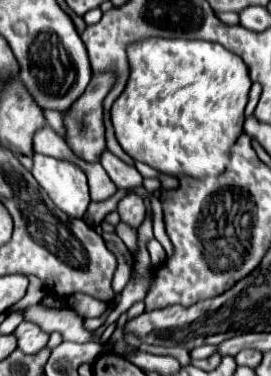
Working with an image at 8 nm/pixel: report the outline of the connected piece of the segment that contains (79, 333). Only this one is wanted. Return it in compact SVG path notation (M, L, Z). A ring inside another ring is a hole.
M32 305L24 309L24 319L36 323L42 331L58 331L64 341L74 343L102 343L102 337L96 337L84 327L84 319L72 307L42 307Z

